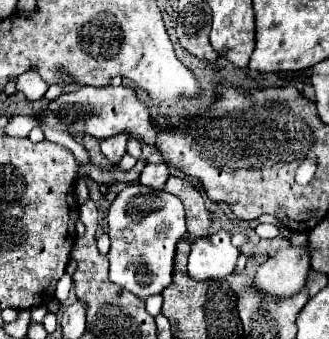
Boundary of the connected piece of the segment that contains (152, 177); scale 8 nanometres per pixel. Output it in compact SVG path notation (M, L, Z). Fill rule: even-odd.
M147 164L147 166L141 170L137 182L143 184L143 186L151 186L151 188L155 188L155 190L161 190L161 188L165 186L165 180L167 180L167 178L169 178L169 168L167 168L167 164Z

